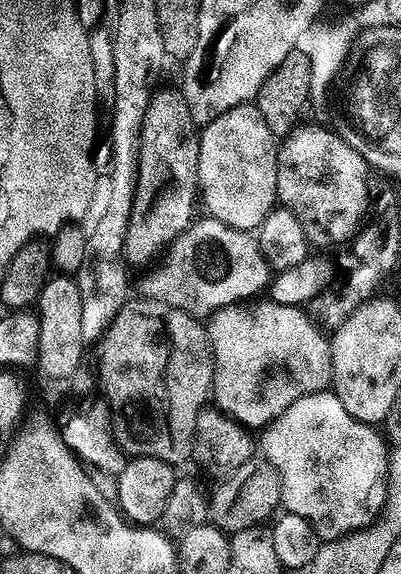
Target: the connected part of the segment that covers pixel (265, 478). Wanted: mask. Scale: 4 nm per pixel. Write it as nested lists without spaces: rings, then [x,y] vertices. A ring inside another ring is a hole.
[[[250,457],[243,461],[243,465],[239,465],[239,469],[224,476],[218,483],[221,484],[208,496],[208,518],[220,531],[232,533],[239,529],[262,526],[272,520],[281,507],[279,473],[275,465],[271,465],[271,461],[264,457]]]

